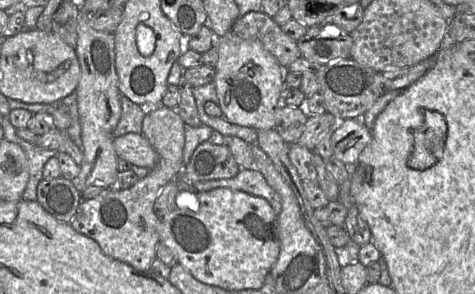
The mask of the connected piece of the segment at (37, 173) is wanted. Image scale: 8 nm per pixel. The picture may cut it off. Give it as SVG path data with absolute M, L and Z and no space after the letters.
M24 139L18 144L25 152L28 159L29 179L23 192L22 199L25 201L37 200L37 187L43 179L44 165L51 157L56 157L57 150L45 149L39 145L31 144Z

